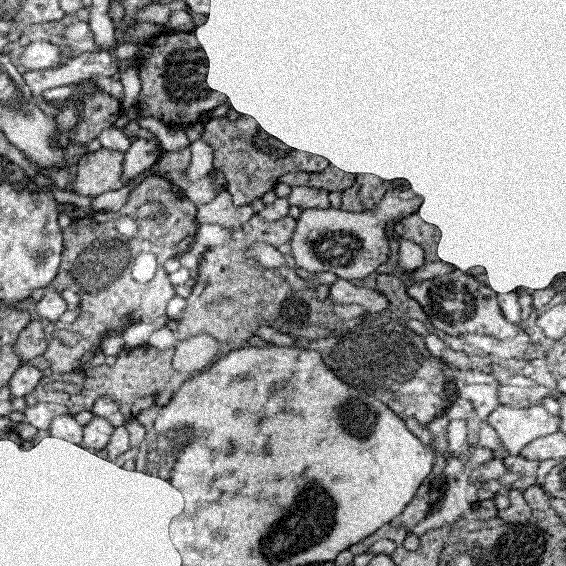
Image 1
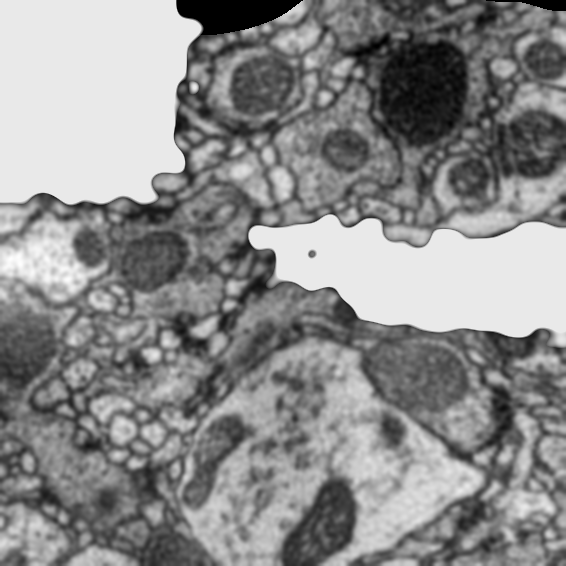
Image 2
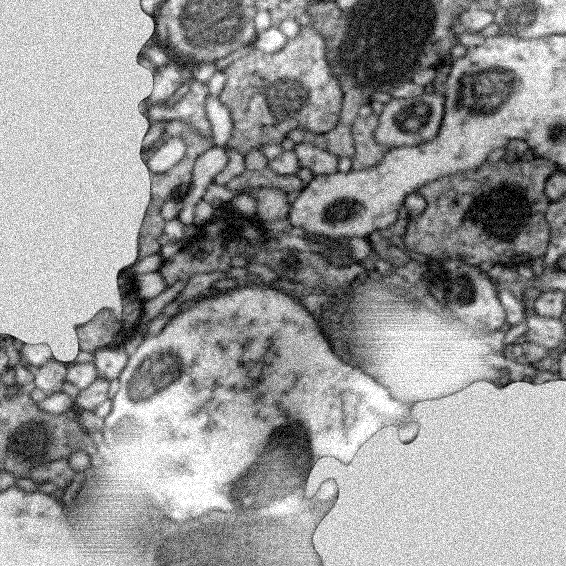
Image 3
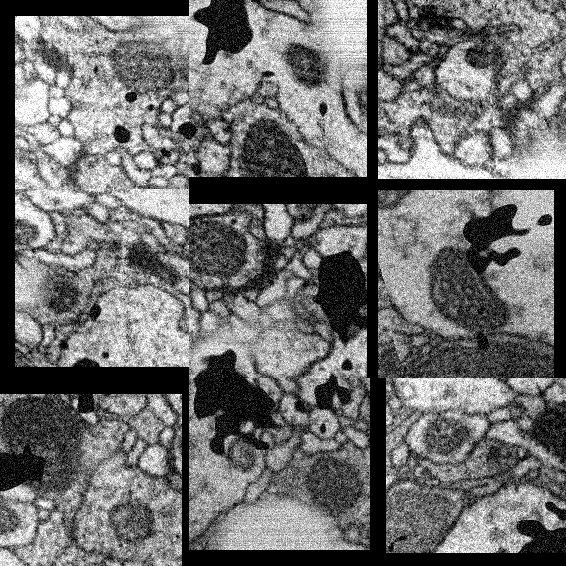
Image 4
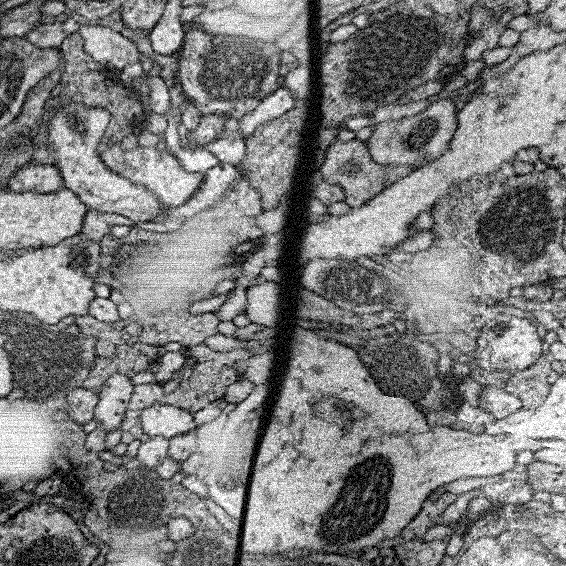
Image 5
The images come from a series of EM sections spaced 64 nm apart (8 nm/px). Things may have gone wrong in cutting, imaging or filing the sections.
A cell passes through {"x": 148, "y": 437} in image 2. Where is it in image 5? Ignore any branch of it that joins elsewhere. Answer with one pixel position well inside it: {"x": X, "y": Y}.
{"x": 181, "y": 446}

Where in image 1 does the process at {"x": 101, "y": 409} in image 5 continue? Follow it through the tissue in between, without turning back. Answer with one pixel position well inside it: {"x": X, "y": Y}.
{"x": 26, "y": 378}

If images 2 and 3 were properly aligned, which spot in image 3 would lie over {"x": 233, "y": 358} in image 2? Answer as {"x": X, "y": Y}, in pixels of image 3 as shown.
{"x": 170, "y": 301}

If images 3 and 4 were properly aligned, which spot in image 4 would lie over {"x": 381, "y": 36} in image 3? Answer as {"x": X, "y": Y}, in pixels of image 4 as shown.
{"x": 49, "y": 444}

